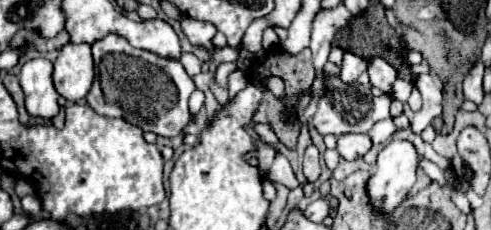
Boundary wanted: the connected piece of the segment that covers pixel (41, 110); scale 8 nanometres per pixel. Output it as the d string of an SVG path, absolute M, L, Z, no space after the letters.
M44 58L26 62L19 74L19 83L25 91L25 107L31 115L51 119L59 111L59 93L51 81L53 63Z

